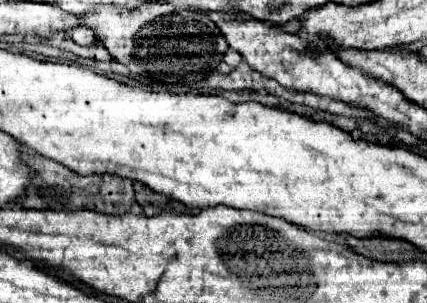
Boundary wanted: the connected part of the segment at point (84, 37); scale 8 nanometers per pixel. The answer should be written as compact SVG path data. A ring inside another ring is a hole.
M88 27L72 29L72 39L74 39L74 43L78 43L78 45L90 45L90 43L94 43L94 31L88 29Z

